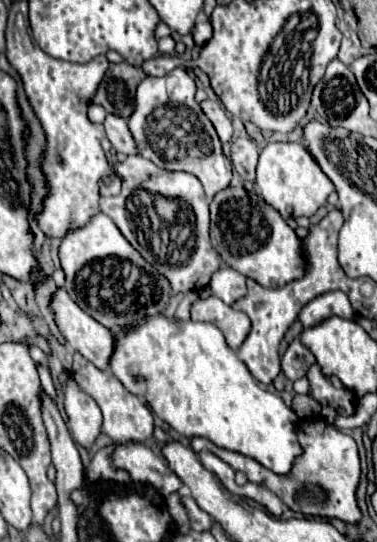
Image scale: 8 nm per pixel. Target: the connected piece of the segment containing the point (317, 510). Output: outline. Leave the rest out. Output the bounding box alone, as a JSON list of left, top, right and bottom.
[191,416,361,524]

